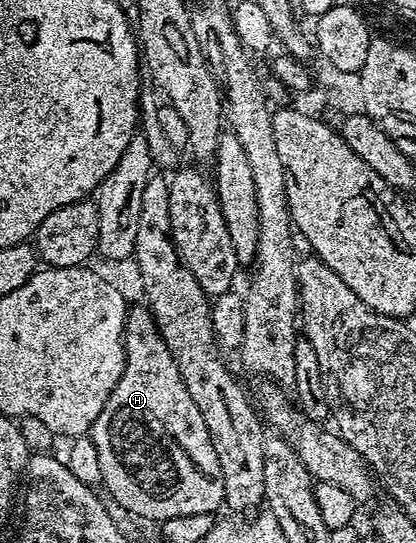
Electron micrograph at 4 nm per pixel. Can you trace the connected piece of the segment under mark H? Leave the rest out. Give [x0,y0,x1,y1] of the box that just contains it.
[91,303,218,507]

